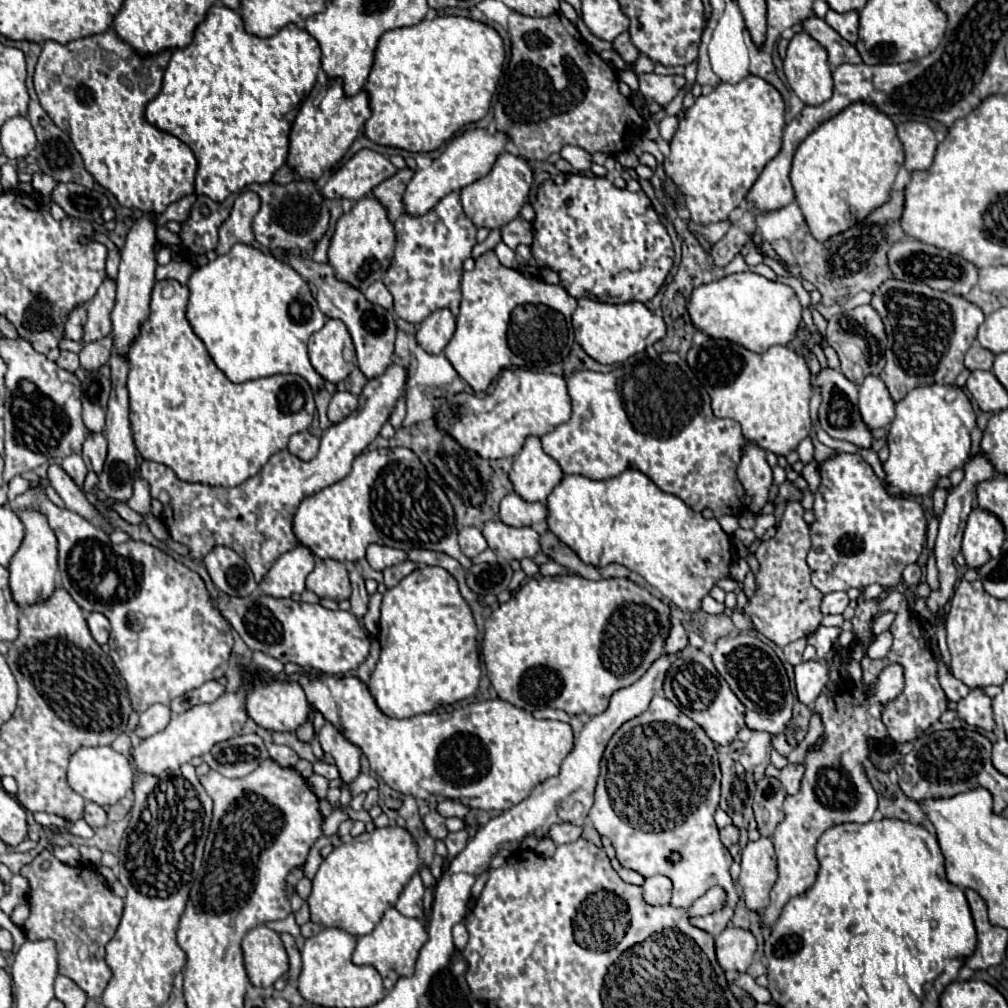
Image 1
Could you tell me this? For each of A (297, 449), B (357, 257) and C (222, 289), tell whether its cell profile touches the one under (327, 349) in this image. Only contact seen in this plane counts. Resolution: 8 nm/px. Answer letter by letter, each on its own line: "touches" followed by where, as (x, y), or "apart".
A: apart
B: apart
C: touches (309, 357)

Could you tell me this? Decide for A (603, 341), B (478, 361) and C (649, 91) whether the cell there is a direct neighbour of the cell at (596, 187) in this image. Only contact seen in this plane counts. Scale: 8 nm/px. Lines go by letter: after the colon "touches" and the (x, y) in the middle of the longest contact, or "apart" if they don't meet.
A: touches (611, 302)
B: touches (567, 292)
C: apart

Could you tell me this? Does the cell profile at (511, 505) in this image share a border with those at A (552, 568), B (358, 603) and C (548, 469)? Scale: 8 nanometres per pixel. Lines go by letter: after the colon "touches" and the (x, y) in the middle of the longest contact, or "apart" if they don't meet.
A: apart
B: apart
C: touches (526, 501)

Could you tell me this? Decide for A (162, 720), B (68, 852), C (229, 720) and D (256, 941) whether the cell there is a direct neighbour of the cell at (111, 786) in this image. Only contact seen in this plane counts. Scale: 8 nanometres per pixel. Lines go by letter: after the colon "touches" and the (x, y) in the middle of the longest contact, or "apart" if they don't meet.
A: apart
B: apart
C: touches (132, 765)
D: apart

